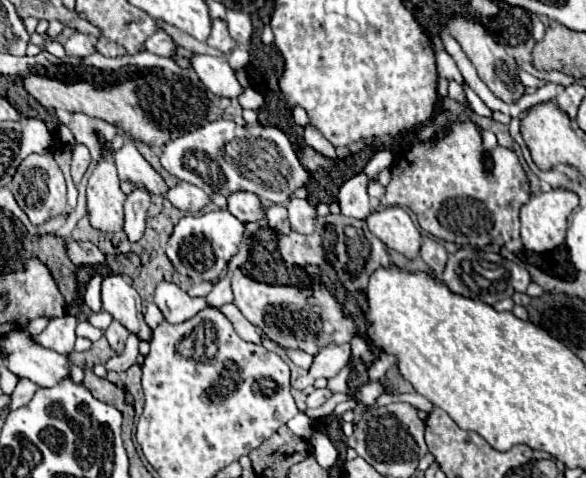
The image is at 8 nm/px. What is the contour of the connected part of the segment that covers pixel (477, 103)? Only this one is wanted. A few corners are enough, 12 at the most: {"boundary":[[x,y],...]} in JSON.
{"boundary":[[464,81],[464,93],[470,107],[484,117],[492,117],[492,111]]}

